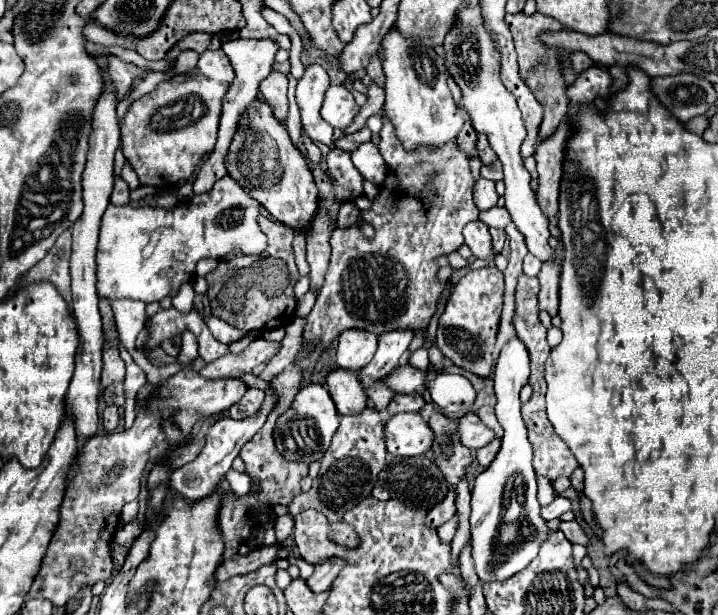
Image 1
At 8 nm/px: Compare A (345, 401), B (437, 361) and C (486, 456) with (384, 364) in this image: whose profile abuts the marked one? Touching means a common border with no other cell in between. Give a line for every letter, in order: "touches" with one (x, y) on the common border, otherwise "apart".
A: touches (360, 381)
B: apart
C: apart

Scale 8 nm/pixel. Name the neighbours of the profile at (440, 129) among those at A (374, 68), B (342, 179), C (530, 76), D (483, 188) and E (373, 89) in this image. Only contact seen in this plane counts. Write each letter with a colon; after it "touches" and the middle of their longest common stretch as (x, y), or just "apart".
A: touches (383, 73)
B: apart
C: apart
D: apart
E: touches (384, 98)

